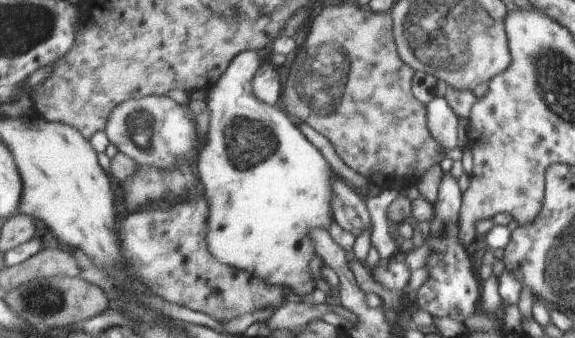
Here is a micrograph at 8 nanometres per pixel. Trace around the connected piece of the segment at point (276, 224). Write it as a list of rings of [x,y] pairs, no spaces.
[[[258,50],[245,51],[236,56],[222,78],[208,91],[211,122],[198,164],[205,199],[209,204],[207,244],[209,252],[223,264],[245,270],[267,284],[281,286],[303,298],[313,290],[313,280],[307,270],[307,260],[316,254],[311,230],[323,228],[327,232],[333,222],[333,170],[329,170],[323,156],[287,120],[279,105],[265,104],[255,96],[253,80],[264,60],[257,53]]]

